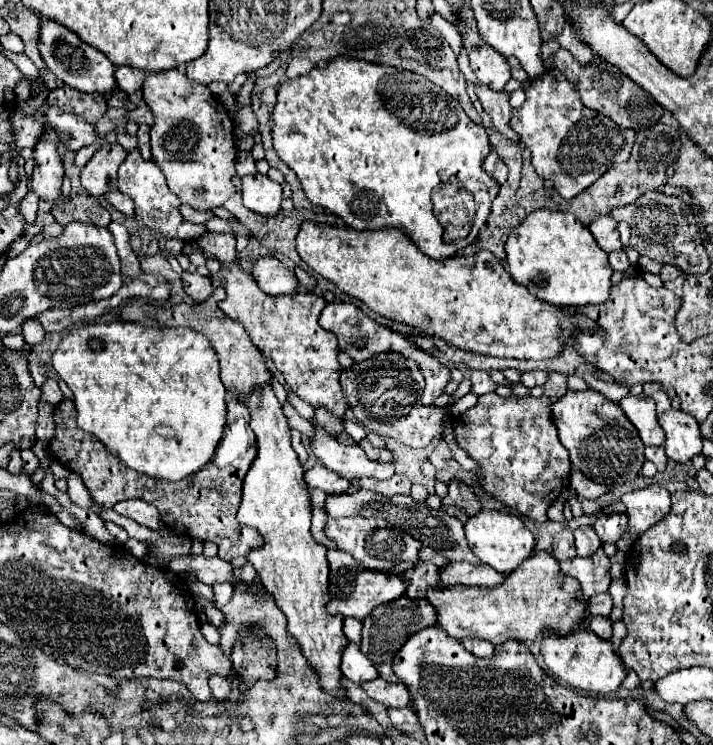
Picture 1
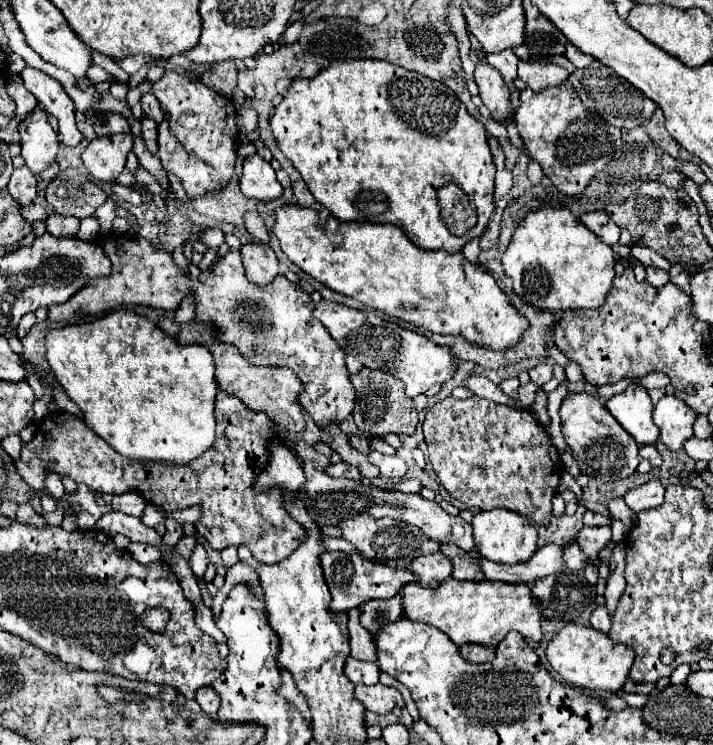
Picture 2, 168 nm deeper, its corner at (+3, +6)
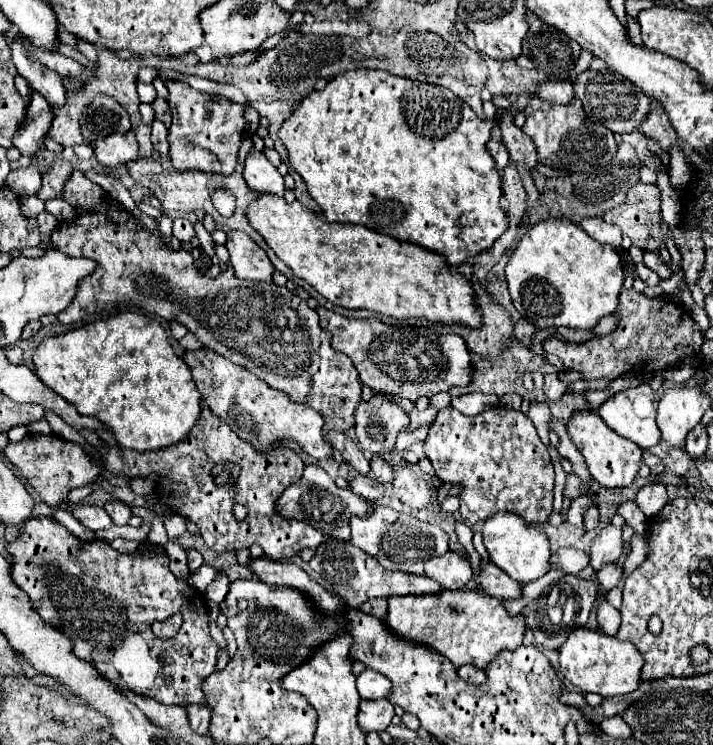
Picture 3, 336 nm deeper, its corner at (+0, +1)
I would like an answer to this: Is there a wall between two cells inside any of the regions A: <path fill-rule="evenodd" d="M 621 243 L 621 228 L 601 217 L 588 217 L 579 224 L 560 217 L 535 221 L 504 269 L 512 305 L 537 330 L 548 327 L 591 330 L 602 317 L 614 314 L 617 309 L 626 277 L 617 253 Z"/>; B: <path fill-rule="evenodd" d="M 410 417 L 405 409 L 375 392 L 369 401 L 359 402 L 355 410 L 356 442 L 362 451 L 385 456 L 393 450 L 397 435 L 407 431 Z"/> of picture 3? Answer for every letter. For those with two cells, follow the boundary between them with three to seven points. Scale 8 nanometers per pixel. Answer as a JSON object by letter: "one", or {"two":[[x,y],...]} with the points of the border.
{"A":{"two":[[577,224],[594,239],[617,248]]},"B":"one"}

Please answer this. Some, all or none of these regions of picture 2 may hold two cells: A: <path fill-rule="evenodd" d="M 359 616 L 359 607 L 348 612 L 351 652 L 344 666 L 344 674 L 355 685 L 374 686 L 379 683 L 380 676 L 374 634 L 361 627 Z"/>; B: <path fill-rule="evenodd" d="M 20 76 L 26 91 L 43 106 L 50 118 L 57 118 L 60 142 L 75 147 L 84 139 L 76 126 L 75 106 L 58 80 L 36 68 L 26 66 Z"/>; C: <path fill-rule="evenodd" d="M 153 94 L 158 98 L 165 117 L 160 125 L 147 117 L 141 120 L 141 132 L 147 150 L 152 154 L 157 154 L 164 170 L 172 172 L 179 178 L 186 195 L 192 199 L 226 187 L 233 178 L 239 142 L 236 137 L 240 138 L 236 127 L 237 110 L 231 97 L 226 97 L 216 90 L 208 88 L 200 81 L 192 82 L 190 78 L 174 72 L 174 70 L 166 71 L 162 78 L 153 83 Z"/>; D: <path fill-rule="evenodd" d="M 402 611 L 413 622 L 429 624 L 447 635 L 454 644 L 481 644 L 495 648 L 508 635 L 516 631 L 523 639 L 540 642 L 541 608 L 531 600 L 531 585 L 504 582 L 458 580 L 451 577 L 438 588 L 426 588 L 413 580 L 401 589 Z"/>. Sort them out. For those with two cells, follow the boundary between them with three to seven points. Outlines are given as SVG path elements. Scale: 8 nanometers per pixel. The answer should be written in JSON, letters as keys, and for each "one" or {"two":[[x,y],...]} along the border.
{"A":{"two":[[349,657],[353,656],[356,659],[376,663]]},"B":"one","C":{"two":[[158,125],[157,139],[157,153]]},"D":"one"}

